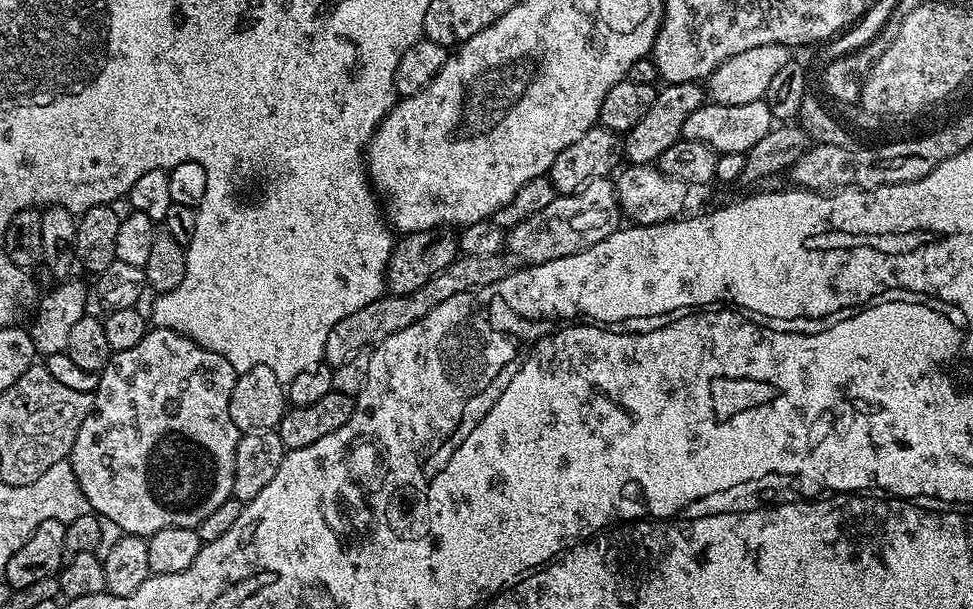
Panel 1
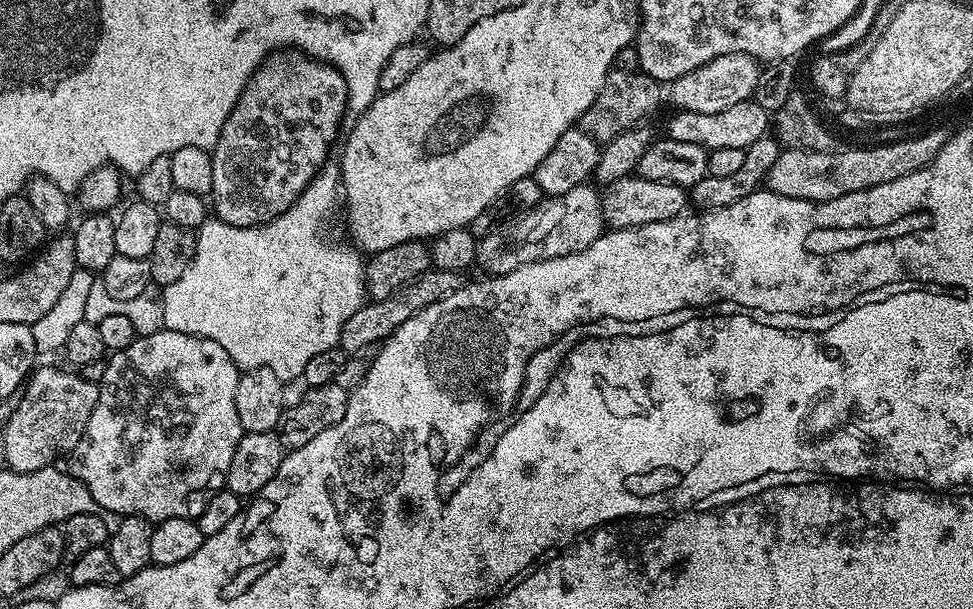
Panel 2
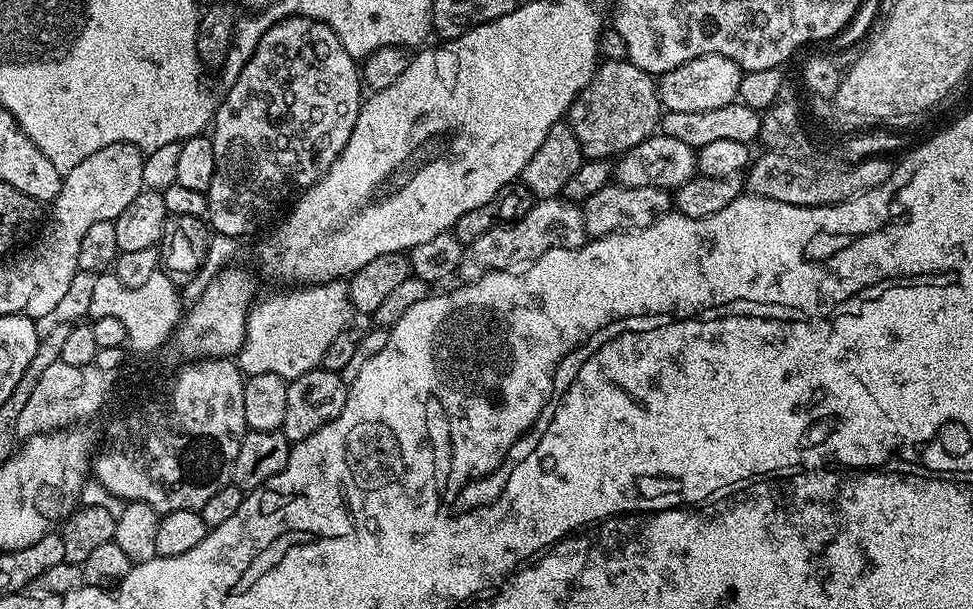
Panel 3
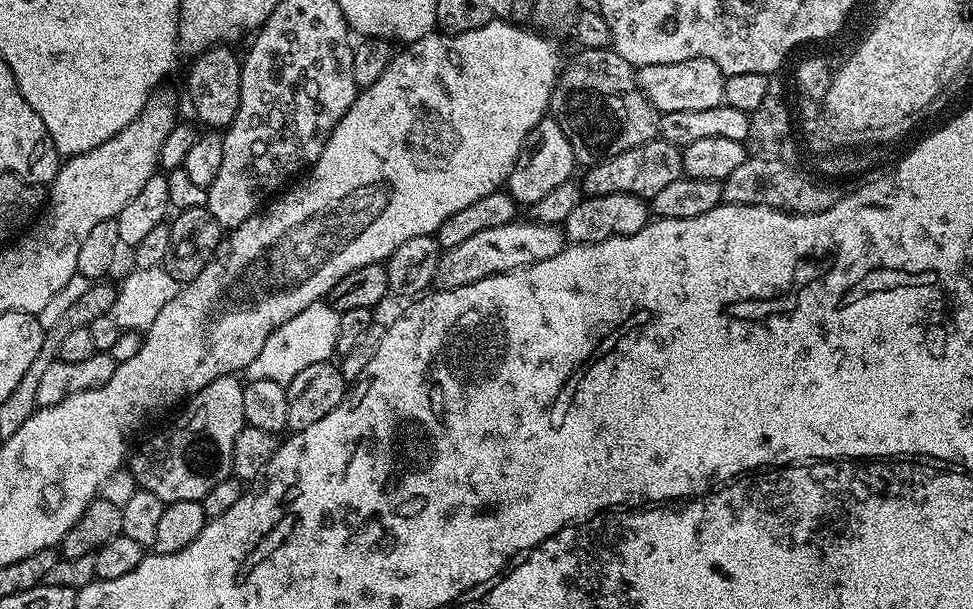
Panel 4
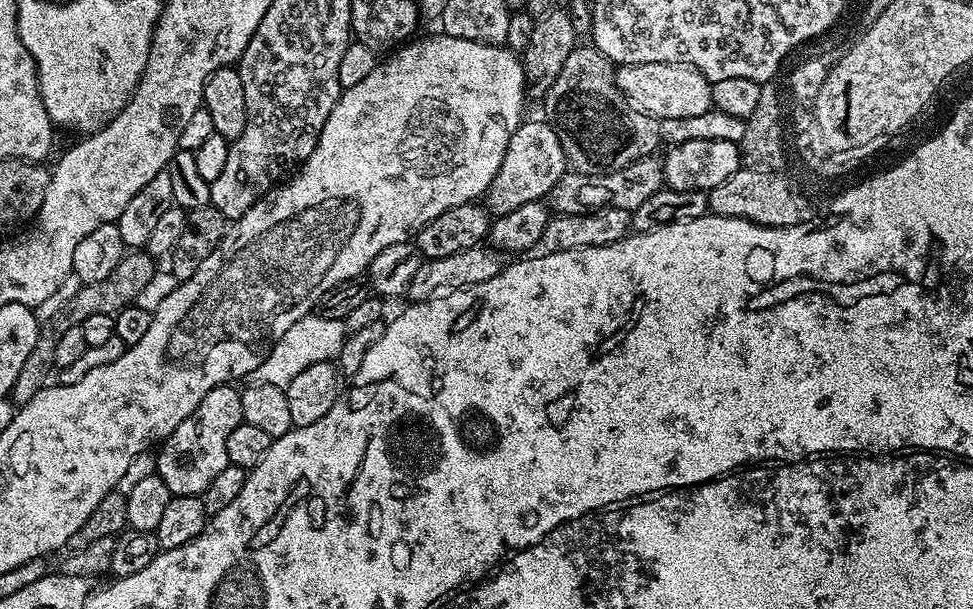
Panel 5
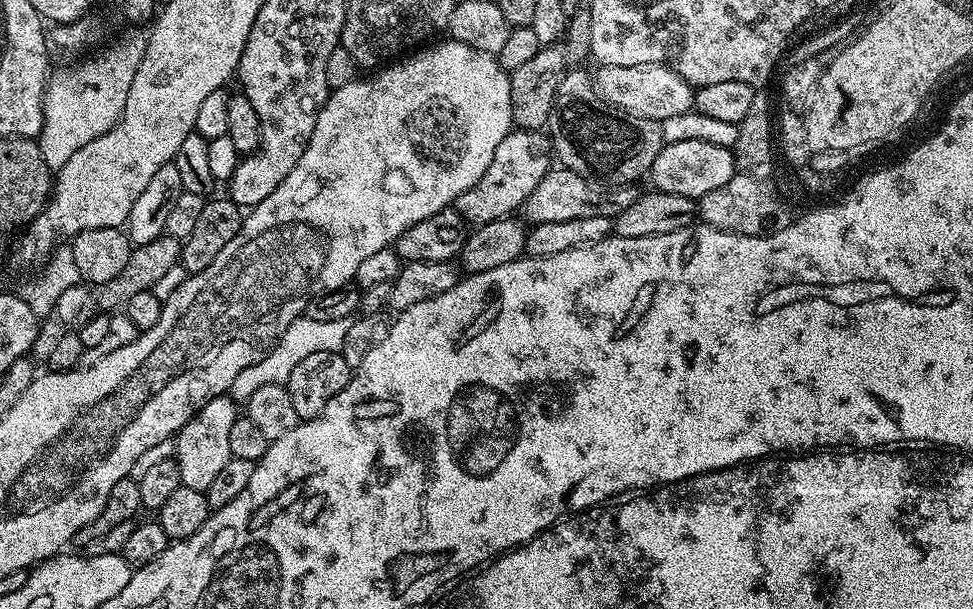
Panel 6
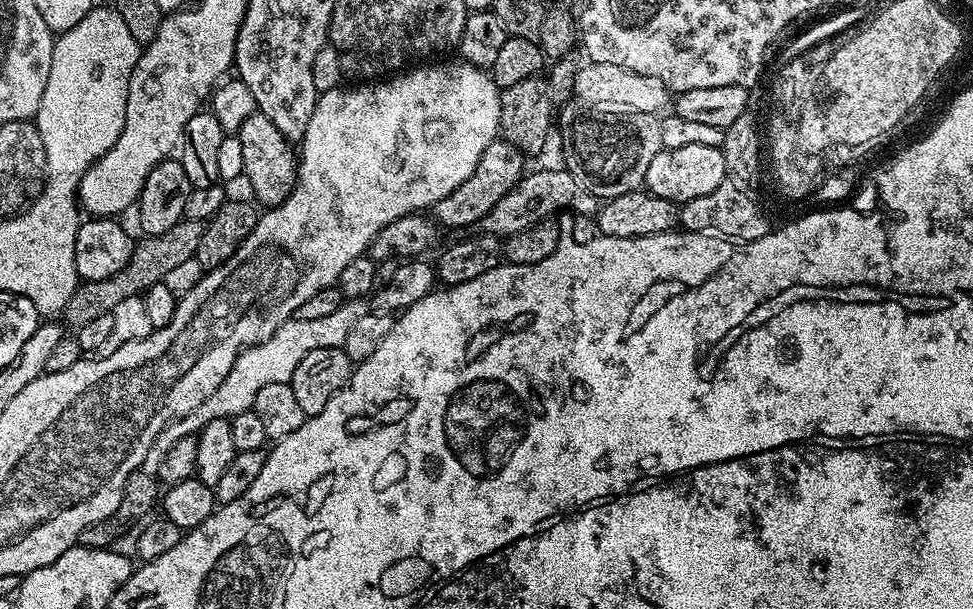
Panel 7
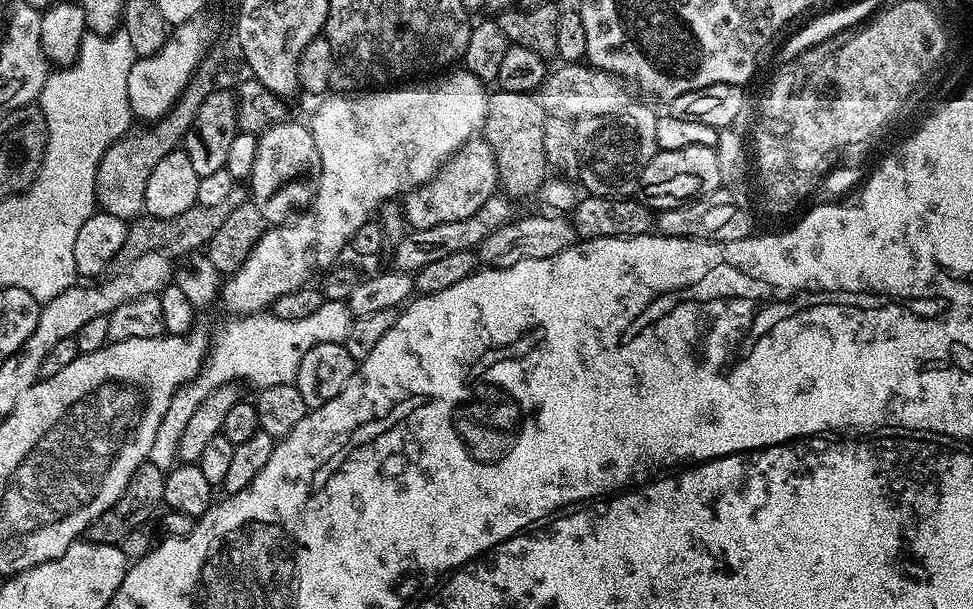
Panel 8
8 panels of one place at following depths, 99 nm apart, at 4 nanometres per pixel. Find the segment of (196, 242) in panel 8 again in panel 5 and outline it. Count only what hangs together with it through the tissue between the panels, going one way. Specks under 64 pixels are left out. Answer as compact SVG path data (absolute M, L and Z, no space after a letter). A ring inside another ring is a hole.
M129 251L122 258L122 262L118 262L118 266L114 266L114 271L107 278L102 278L102 282L82 284L74 298L65 301L56 314L43 321L40 326L38 342L34 346L30 358L26 358L26 363L22 365L22 371L18 374L18 382L14 382L12 387L10 399L13 405L19 406L30 402L30 398L34 398L34 394L38 394L38 390L49 383L50 377L48 375L51 372L53 375L54 372L54 346L58 342L58 338L62 338L62 334L66 334L66 330L79 328L82 321L90 318L90 314L115 316L116 313L127 308L129 304L136 302L140 292L158 271L156 264L157 261L149 256L147 251Z

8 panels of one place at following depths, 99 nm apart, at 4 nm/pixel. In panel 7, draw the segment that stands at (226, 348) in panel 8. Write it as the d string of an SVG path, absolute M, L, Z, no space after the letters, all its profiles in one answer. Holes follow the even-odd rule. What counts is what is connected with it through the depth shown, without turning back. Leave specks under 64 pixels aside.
M345 302L338 306L338 310L334 310L334 314L326 314L326 318L293 318L278 326L278 330L270 338L266 338L266 342L242 349L234 366L230 366L230 374L222 378L222 386L218 386L218 390L214 390L214 394L210 394L210 398L206 398L206 402L198 406L198 410L186 414L180 420L170 421L162 434L154 438L154 446L150 446L146 454L142 471L155 476L162 458L170 454L170 446L174 446L178 438L196 436L211 420L226 420L243 412L251 412L254 398L258 398L258 390L262 390L262 386L270 382L291 384L294 370L298 370L298 362L302 362L302 358L306 358L310 350L339 348L346 342L346 333L354 326L354 322L358 322L361 311L359 303Z

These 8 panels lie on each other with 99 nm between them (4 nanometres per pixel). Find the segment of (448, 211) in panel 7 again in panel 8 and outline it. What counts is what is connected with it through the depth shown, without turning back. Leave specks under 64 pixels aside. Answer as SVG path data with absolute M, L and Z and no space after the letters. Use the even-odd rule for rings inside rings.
M473 138L452 153L451 160L412 192L404 193L404 220L412 230L430 230L430 226L442 226L442 222L459 222L482 207L486 198L497 195L496 159L492 147L483 138Z

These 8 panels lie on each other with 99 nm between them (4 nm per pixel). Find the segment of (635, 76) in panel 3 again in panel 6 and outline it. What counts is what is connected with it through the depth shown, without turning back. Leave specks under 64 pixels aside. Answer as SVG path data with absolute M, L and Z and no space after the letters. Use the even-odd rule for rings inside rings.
M569 67L563 78L561 78L550 110L550 118L546 125L546 135L552 145L555 159L563 167L574 170L574 174L593 182L599 182L601 185L633 185L637 182L636 180L642 179L643 176L645 179L651 173L654 158L658 158L661 148L665 145L660 129L660 121L647 120L646 118L638 118L627 114L613 114L601 107L599 103L596 103L597 105L592 104L594 96L590 89L593 84L593 77L584 68Z

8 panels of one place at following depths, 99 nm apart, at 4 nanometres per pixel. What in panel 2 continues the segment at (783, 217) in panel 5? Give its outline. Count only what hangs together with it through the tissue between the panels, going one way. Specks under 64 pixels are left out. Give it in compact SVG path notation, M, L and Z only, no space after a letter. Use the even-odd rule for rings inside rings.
M936 128L925 136L912 136L909 140L900 138L895 147L878 148L876 151L838 153L818 153L807 156L803 153L789 153L782 150L778 162L770 166L766 177L767 191L778 194L782 198L798 198L799 200L833 200L846 194L854 194L862 190L870 190L874 186L882 186L882 182L894 182L894 178L906 178L906 174L914 174L914 170L922 170L942 150L948 140L949 133Z

